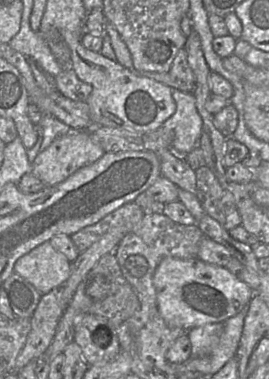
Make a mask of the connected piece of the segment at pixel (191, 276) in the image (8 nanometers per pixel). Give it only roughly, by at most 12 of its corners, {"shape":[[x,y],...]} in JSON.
{"shape":[[165,257],[164,321],[187,332],[237,315],[253,290],[226,267]]}

